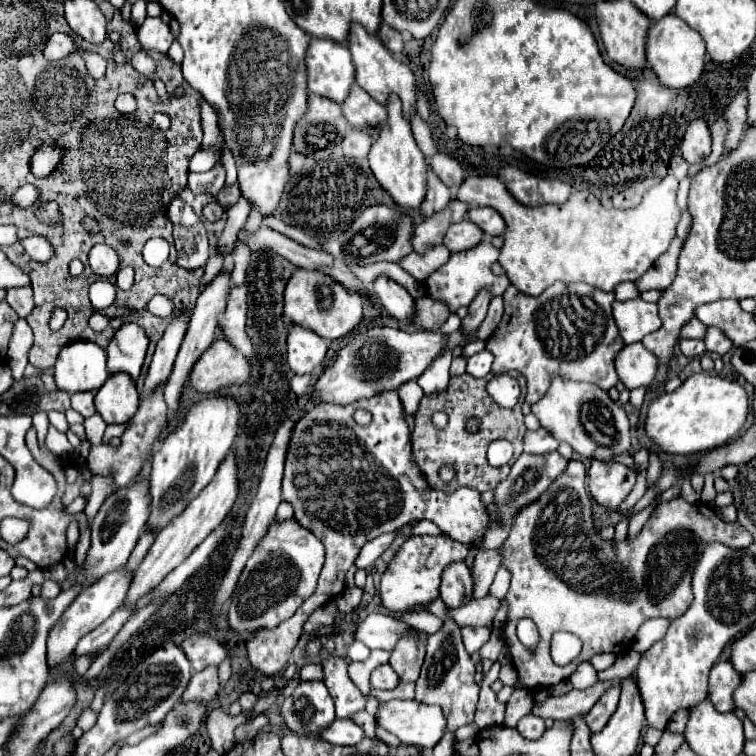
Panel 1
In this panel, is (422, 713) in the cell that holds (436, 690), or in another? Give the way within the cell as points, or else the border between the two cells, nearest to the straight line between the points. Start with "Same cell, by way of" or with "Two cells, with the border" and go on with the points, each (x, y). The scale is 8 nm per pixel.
Two cells, with the border (415, 699), (418, 702), (423, 702), (429, 705), (436, 705), (442, 708), (447, 720), (445, 733)

